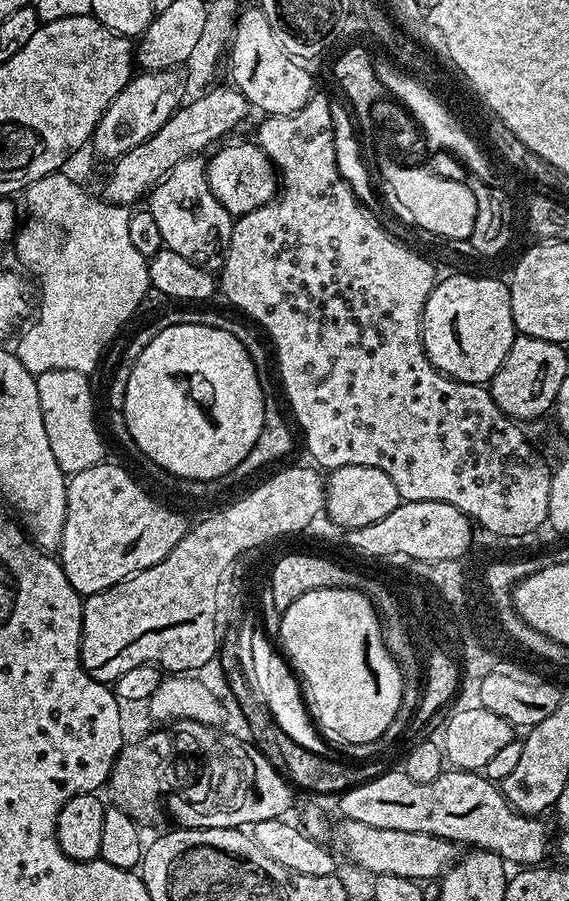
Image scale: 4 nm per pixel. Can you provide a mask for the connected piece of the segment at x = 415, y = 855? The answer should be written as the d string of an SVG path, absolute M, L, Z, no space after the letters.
M344 820L338 828L338 836L344 839L344 848L348 856L360 868L371 874L381 876L401 876L407 880L425 882L435 881L444 875L453 863L453 841L443 840L440 836L431 836L410 830L382 830L378 826L366 826L366 822Z

